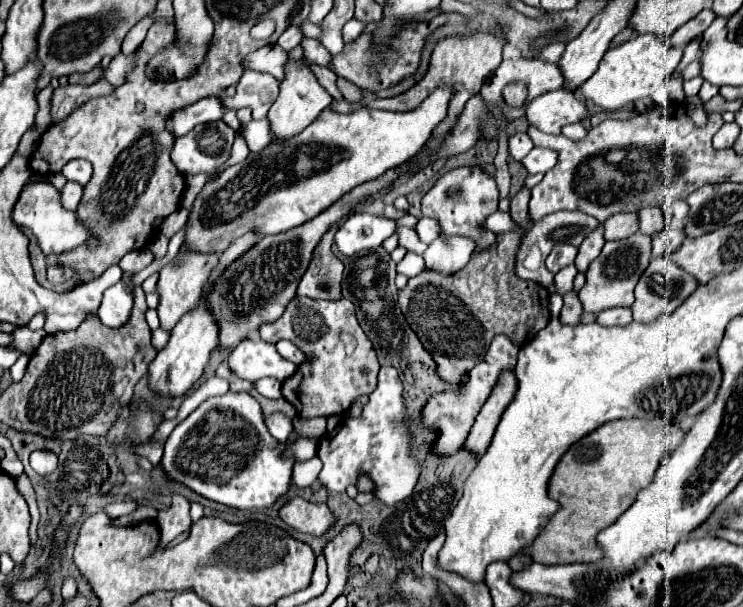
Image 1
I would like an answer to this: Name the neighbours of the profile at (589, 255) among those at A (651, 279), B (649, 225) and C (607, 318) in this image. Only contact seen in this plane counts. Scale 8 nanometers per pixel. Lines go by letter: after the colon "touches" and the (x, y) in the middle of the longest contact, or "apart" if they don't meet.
A: apart
B: apart
C: apart

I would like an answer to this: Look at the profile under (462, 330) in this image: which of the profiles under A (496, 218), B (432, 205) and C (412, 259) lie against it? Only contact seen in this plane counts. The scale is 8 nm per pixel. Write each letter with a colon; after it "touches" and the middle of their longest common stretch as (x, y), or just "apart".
A: touches (511, 229)
B: touches (489, 245)
C: touches (417, 273)

